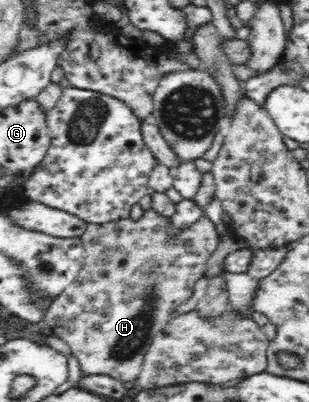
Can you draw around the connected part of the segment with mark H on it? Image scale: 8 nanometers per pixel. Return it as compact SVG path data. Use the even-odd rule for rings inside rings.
M153 209L145 210L142 217L136 221L130 218L121 218L121 220L106 222L101 225L87 223L85 232L80 237L85 247L86 257L84 258L84 264L81 267L78 277L68 288L63 289L63 292L59 294L59 296L56 296L52 300L49 308L45 311L45 316L37 323L45 337L59 337L69 345L72 354L79 360L80 368L83 373L105 374L121 382L135 381L141 372L144 356L151 344L153 336L165 329L168 322L173 317L177 316L177 314L173 313L173 310L191 296L195 282L204 276L204 270L206 269L206 262L208 261L209 255L213 254L214 250L217 250L220 237L215 229L215 224L206 217L205 214L195 222L195 224L191 224L189 228L185 228L185 230L175 230L170 225L168 217L157 214Z

